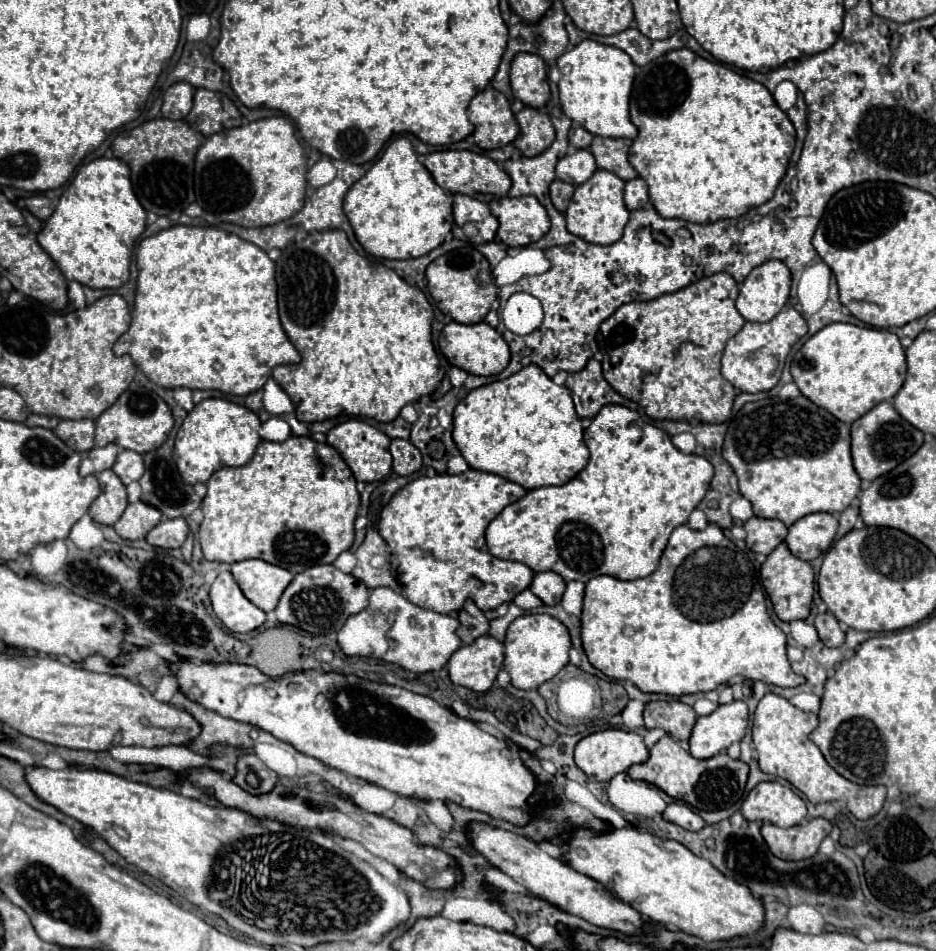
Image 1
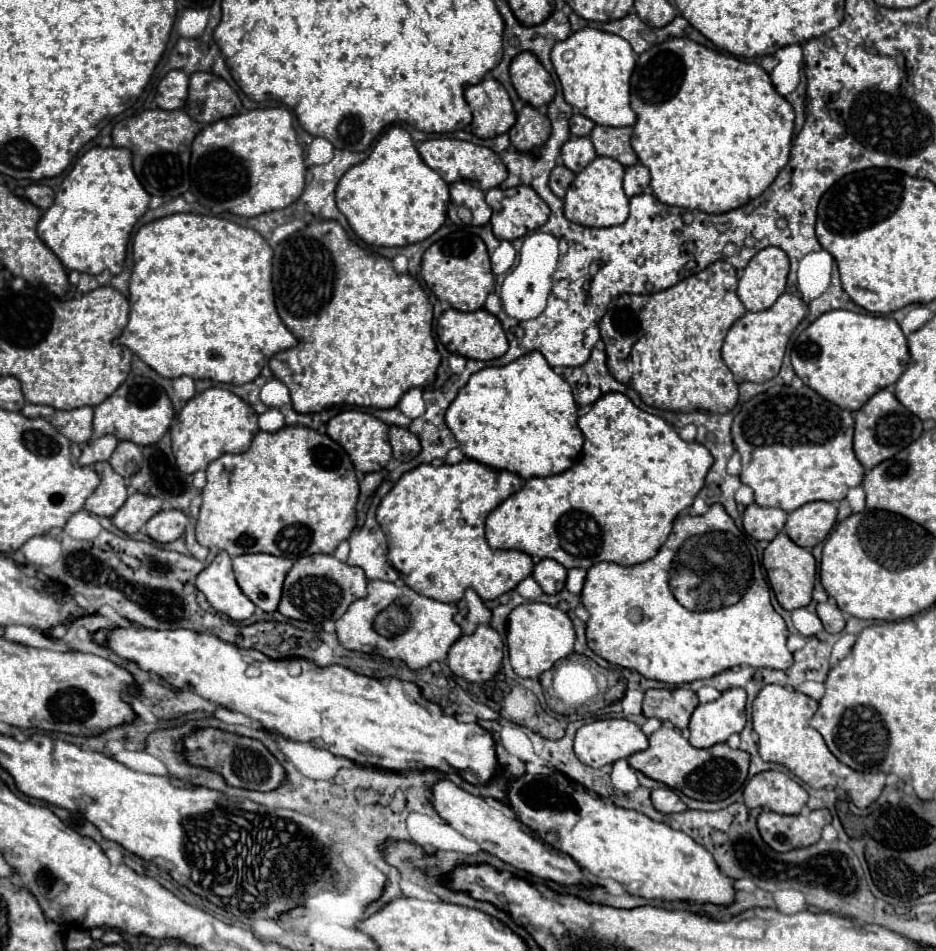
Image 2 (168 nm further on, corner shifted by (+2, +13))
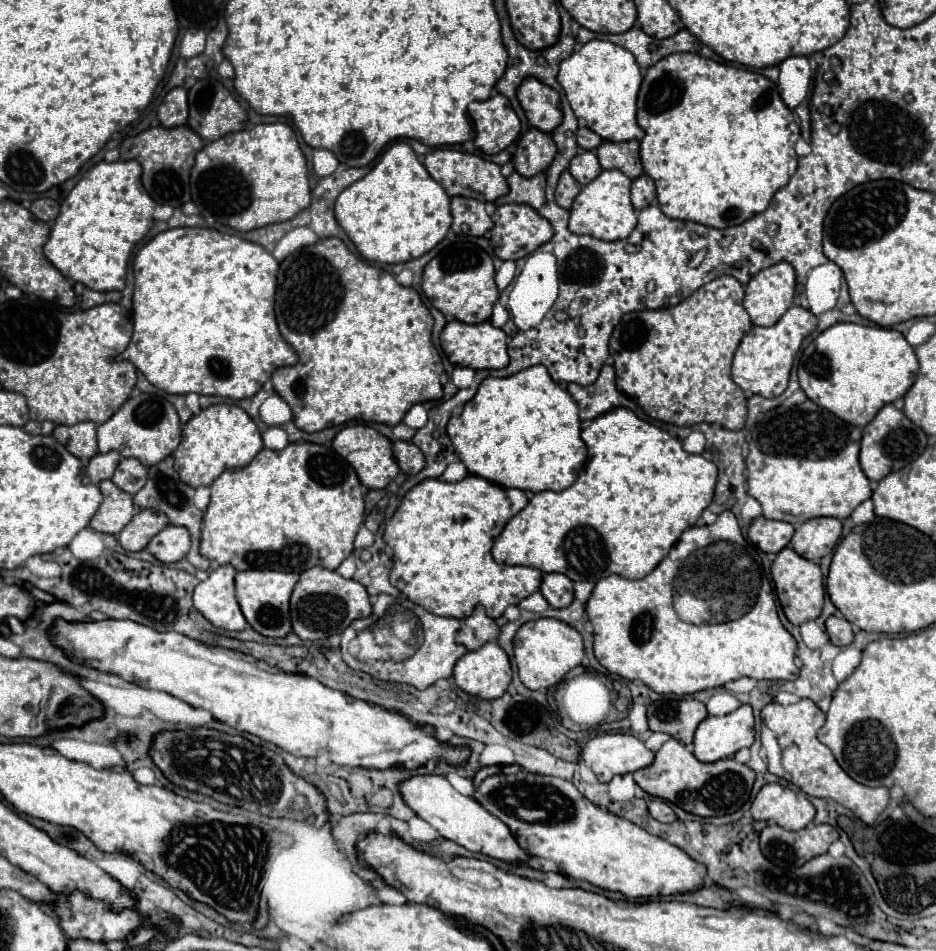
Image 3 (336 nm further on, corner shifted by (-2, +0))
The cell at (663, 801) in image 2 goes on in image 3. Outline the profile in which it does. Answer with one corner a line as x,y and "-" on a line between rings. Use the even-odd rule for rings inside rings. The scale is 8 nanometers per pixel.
651,800
649,802
649,814
655,818
655,820
659,820
659,822
673,822
673,820
677,820
677,816
675,816
675,812
669,808
669,804
665,802
665,800

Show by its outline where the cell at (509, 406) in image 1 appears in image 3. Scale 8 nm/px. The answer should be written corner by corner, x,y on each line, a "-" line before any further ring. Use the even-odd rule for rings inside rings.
531,366
507,378
485,378
473,400
469,400
461,416
451,416
447,424
455,454
475,476
481,476
503,488
519,488
529,492
565,490
569,488
587,462
587,446
581,440
579,408
571,394
555,384
543,366

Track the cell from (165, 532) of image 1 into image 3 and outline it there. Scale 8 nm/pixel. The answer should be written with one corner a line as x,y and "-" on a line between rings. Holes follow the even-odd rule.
169,524
167,528
163,528
147,546
147,550
163,564
173,564
179,562
181,558
185,558
185,554
189,552
189,532
187,528
181,526
173,526

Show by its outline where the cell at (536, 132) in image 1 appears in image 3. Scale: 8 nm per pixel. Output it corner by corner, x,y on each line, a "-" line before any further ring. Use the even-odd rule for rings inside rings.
533,128
517,142
517,150
513,154
514,169
525,178
535,176
549,168
555,152
557,148
551,134

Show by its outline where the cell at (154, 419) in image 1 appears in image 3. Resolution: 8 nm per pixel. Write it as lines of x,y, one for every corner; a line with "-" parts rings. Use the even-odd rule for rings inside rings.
137,394
131,396
107,422
97,426
99,452
119,452
123,458
137,458
143,466
159,464
173,454
181,440
181,422
177,410
167,398
153,394

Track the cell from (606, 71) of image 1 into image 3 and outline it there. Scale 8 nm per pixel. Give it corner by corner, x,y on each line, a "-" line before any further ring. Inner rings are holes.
591,40
577,52
565,58
559,66
559,84
577,118
585,120
587,128
597,132
603,140
627,142
641,140
645,132
637,126
637,92
641,86
641,70
635,58
625,48
607,40

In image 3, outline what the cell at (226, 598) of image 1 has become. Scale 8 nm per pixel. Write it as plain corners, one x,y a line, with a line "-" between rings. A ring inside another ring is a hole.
225,564
225,566
219,566
217,570
213,570
209,574
207,580
199,582
193,590
193,606
217,628
223,628
223,630
245,630
249,624
245,620
245,616
241,614
241,608
237,604
237,598
235,598
235,568

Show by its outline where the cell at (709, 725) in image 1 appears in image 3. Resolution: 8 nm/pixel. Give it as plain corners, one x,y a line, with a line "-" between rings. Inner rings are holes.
743,704
725,716
707,716
695,732
695,758
701,762
717,762
733,756
741,748
749,748
755,740
755,722
751,706

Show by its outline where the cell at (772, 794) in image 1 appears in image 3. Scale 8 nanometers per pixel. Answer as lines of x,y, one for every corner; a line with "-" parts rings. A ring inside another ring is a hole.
765,784
753,800
751,814
755,820
773,820
785,830
801,830
813,822
815,806
803,792

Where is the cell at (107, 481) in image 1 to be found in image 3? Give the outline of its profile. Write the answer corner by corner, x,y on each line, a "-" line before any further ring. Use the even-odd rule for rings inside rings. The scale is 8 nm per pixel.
111,480
99,482
103,492
103,504
91,518
91,528
103,534
119,534
135,514
135,504
127,492
117,488

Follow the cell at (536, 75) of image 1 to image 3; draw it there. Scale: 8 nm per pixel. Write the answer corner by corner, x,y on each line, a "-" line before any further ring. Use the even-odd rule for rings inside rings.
527,78
517,92
517,98
525,110
527,120
541,132
551,134
563,120
559,110
559,94
547,84

